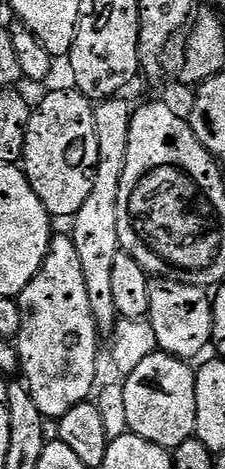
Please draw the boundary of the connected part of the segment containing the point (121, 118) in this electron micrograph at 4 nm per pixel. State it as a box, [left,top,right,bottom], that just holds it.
[72,98,132,334]

